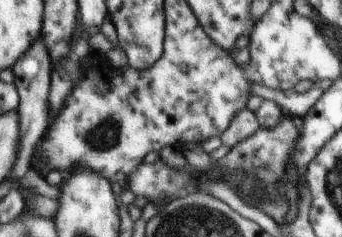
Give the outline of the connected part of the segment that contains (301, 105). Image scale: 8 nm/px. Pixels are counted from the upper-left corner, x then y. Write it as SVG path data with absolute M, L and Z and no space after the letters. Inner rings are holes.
M252 84L250 86L250 94L252 96L260 96L260 98L268 99L275 102L282 109L283 112L291 117L304 118L308 114L308 110L318 102L318 99L324 90L315 84L305 93L298 93L294 89L271 89L262 86L262 84Z

